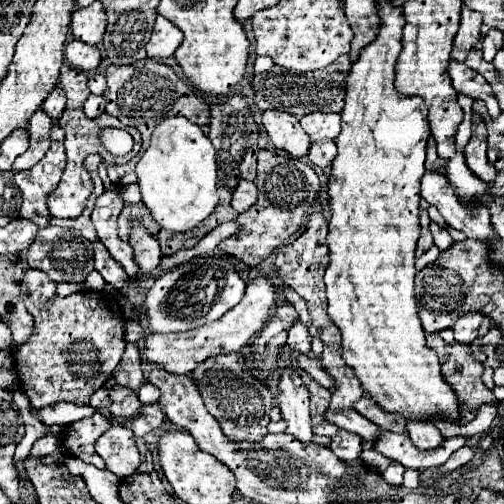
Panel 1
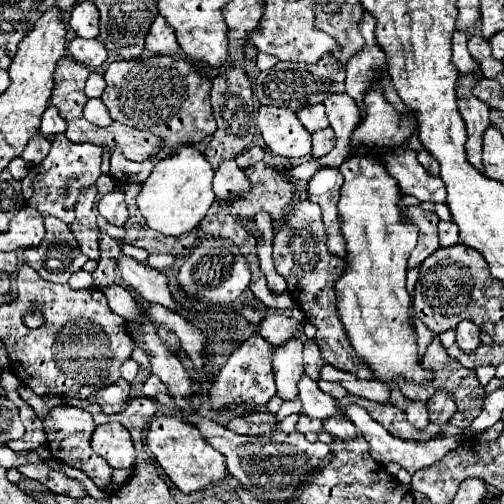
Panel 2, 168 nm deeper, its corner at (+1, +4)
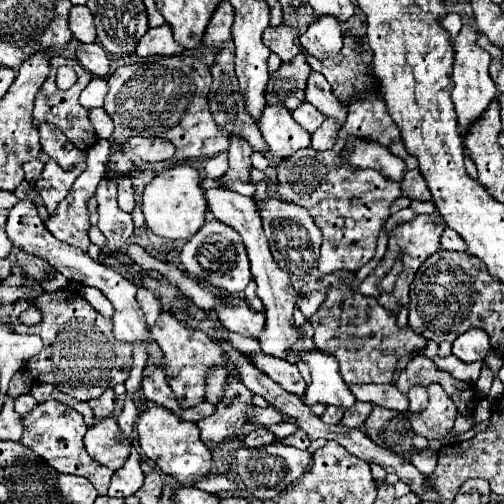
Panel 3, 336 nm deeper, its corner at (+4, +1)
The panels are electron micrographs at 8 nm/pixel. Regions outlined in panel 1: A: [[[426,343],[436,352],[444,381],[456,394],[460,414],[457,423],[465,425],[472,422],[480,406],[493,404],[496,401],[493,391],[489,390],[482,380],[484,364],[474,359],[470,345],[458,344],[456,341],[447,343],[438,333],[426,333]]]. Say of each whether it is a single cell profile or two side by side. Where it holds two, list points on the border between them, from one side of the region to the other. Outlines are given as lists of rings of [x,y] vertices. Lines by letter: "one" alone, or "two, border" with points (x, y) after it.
A: one

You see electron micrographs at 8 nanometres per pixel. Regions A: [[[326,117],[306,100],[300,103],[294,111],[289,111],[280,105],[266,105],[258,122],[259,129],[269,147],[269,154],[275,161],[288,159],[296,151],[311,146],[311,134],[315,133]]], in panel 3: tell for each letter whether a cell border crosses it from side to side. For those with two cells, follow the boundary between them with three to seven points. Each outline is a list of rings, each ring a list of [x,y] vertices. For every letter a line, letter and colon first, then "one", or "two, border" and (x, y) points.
A: two, border (292, 112), (292, 117), (310, 134)

